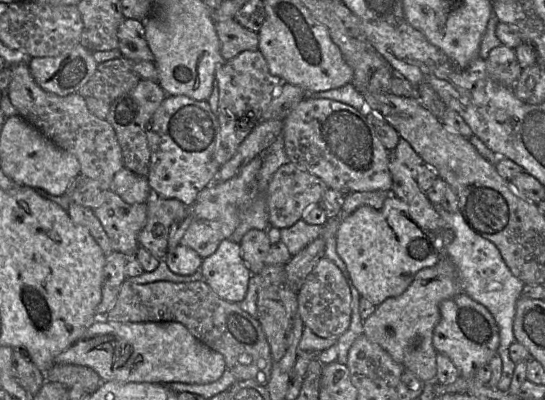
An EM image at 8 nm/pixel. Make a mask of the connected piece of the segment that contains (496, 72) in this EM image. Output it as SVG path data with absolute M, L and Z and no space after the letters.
M503 44L491 50L485 65L488 76L506 87L514 87L523 71L515 49Z

